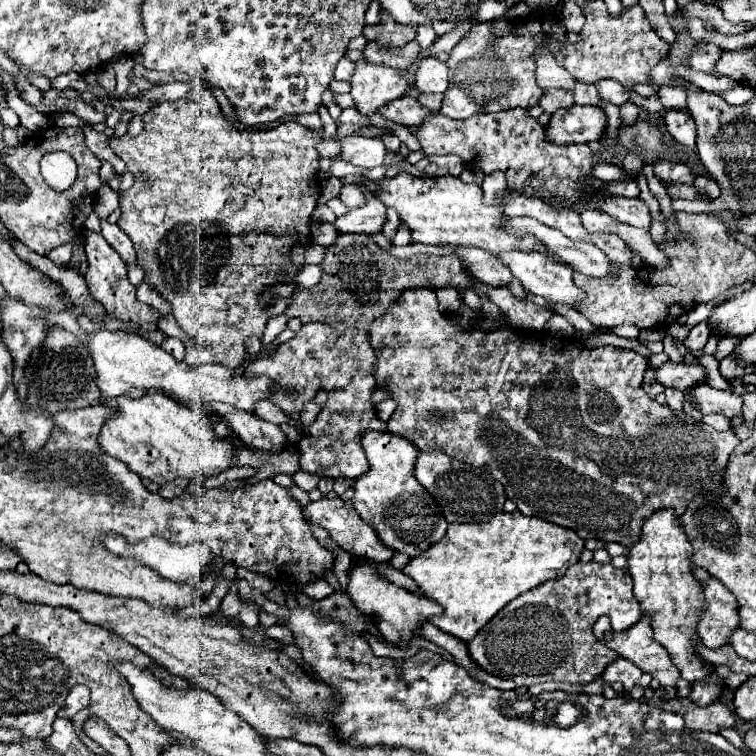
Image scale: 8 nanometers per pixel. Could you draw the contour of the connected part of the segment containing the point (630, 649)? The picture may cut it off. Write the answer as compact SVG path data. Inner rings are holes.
M602 616L602 618L598 618L596 624L594 624L594 636L596 636L596 640L604 642L610 650L614 650L620 658L626 658L626 660L630 660L632 664L636 664L642 672L652 674L652 678L660 682L660 686L664 688L664 692L666 692L668 698L674 698L674 696L676 696L676 688L674 688L674 686L676 686L676 680L680 678L680 672L678 672L676 666L672 664L672 660L670 660L670 656L666 654L666 650L654 640L654 636L652 636L652 626L650 626L650 618L648 618L648 616L642 616L640 622L638 622L636 626L632 626L632 628L628 628L626 632L614 632L612 626L610 626L608 616Z

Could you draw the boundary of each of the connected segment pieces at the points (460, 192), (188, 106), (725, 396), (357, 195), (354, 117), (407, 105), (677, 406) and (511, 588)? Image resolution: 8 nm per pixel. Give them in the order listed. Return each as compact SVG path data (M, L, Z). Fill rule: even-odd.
M400 172L396 178L384 178L378 182L378 194L384 206L392 206L398 210L400 220L412 232L414 242L422 244L456 244L456 246L470 246L482 248L492 254L502 254L510 250L520 252L542 252L554 262L562 262L554 252L548 252L536 236L512 236L502 230L504 224L504 208L496 208L492 204L484 204L482 188L476 184L466 184L454 176L442 178L414 178L406 172Z
M192 90L180 100L156 104L142 120L144 130L138 136L112 136L108 142L116 156L126 162L126 168L136 174L134 186L120 192L122 216L118 226L134 242L138 266L146 274L144 282L172 304L178 326L194 340L210 344L210 348L186 350L184 360L190 366L222 364L238 368L248 354L246 338L262 336L268 318L284 314L290 306L292 296L266 304L260 290L272 284L296 282L296 274L304 266L296 260L298 256L304 260L304 250L310 244L312 212L320 198L320 184L316 182L320 154L314 148L320 134L296 122L266 132L238 132L226 122L210 90ZM144 174L152 180L150 188L140 184ZM280 236L292 236L292 252L278 246Z
M700 384L688 392L696 396L696 402L698 402L702 414L716 412L716 414L722 414L730 420L734 416L742 414L742 398L732 394L730 390L716 390L708 384Z
M348 184L348 186L342 186L342 192L340 192L340 200L348 206L348 208L358 208L358 206L364 206L364 196L360 192L360 184Z
M346 108L346 110L342 110L342 114L338 116L336 126L338 126L338 128L336 128L334 140L340 142L340 140L342 140L344 136L348 136L348 134L356 134L360 128L372 126L372 122L370 122L370 118L362 116L356 108Z
M400 96L392 100L384 108L380 108L380 114L386 120L404 126L420 126L428 116L432 116L432 112L428 108L422 108L414 96Z
M666 388L666 404L676 412L676 414L682 414L682 398L684 394L680 390L674 390L674 388Z
M514 510L512 514L496 514L488 524L450 524L446 536L440 542L432 544L432 548L424 550L418 558L412 558L402 572L418 582L418 588L424 592L424 596L436 600L444 608L444 616L434 616L430 622L440 630L468 642L510 600L544 584L546 580L564 576L564 572L578 562L582 550L584 540L580 540L576 532L542 518L524 516L522 512Z

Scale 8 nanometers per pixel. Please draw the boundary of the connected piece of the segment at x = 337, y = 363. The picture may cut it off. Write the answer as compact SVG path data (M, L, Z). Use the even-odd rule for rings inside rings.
M310 322L304 324L302 330L288 340L286 344L280 344L280 348L264 358L256 358L246 372L256 374L268 374L276 384L286 386L294 384L298 388L296 396L286 398L284 394L274 396L272 402L280 406L286 414L294 418L292 426L300 430L300 468L310 474L318 474L322 478L352 478L368 472L368 458L364 456L364 448L360 448L360 436L368 430L384 432L386 422L382 422L376 416L374 406L370 404L370 396L374 392L374 376L372 376L372 364L376 360L376 354L370 346L368 332L348 328L342 334L336 332L330 326ZM324 390L328 394L328 402L318 414L318 420L302 428L298 424L298 414L306 400L312 400L316 392Z

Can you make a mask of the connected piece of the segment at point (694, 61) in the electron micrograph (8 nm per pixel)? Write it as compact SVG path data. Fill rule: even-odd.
M696 44L692 46L692 52L686 60L686 64L694 70L702 70L708 74L714 74L714 60L718 60L720 48L714 44Z

